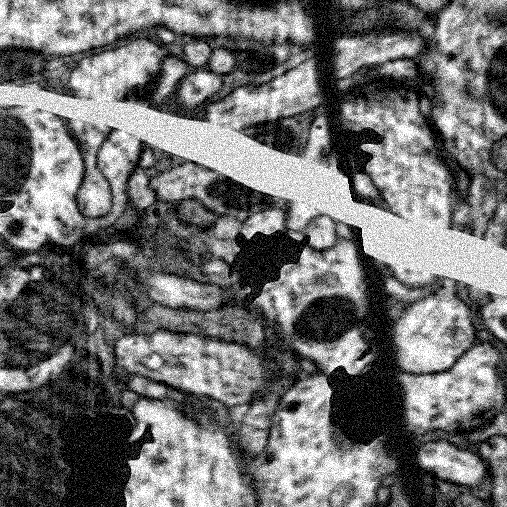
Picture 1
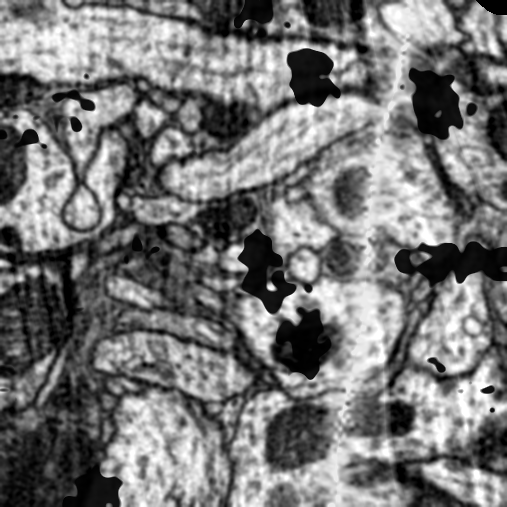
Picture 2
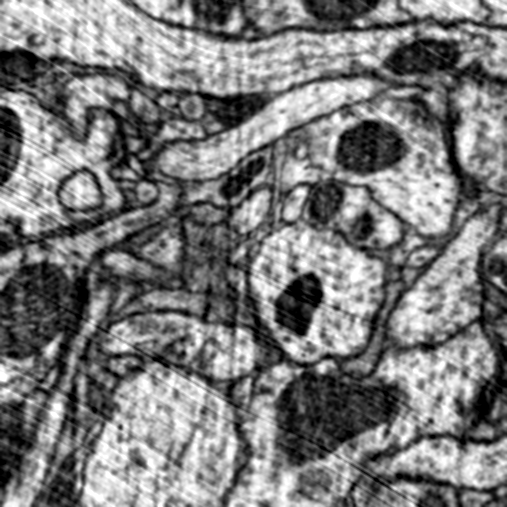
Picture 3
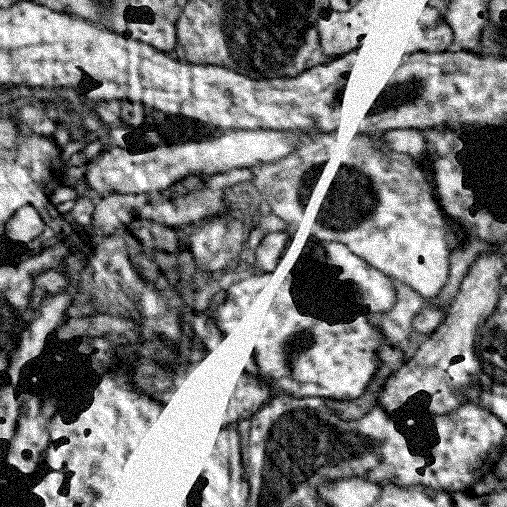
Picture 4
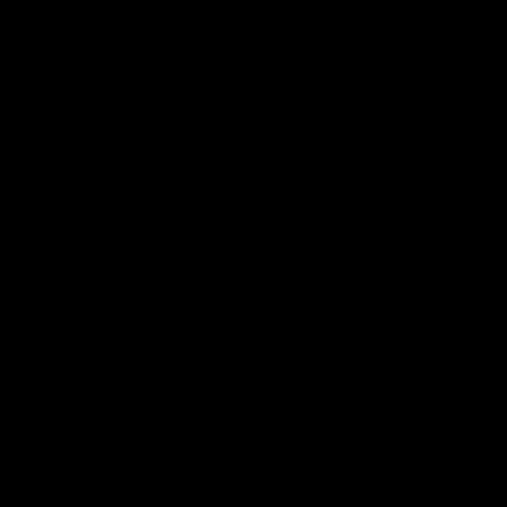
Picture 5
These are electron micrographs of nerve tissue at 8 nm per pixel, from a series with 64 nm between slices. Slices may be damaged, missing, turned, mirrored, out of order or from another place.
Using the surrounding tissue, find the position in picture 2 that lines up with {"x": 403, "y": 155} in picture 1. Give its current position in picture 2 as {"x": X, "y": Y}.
{"x": 407, "y": 193}

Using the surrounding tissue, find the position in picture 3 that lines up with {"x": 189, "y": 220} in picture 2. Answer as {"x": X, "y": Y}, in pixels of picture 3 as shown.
{"x": 207, "y": 195}

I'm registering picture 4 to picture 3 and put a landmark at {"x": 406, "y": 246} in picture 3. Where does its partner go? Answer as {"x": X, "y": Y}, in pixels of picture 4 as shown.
{"x": 405, "y": 313}

